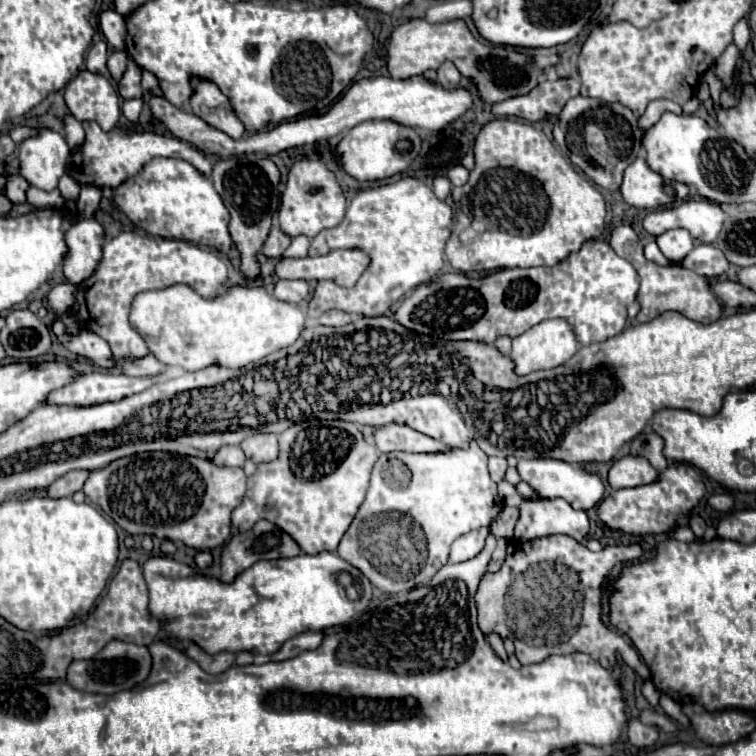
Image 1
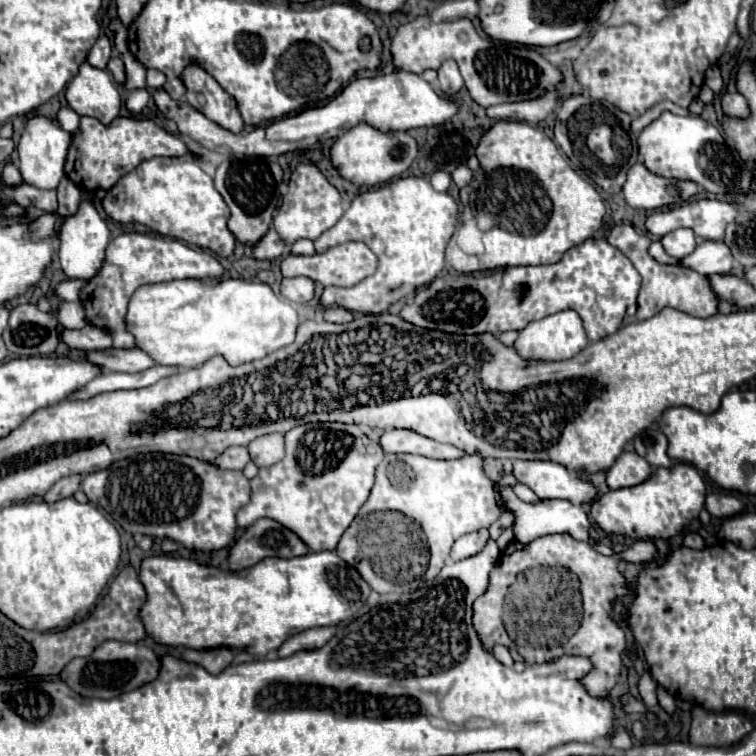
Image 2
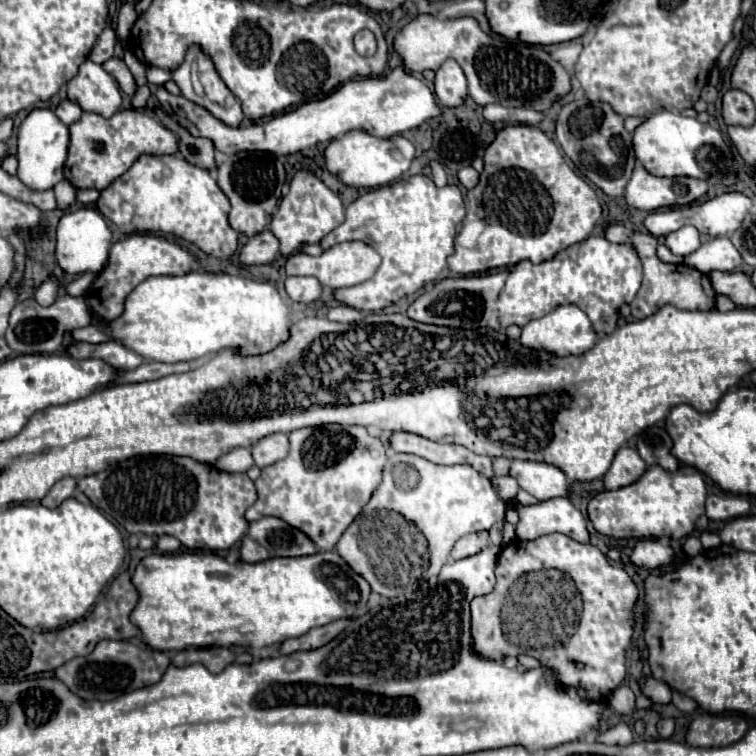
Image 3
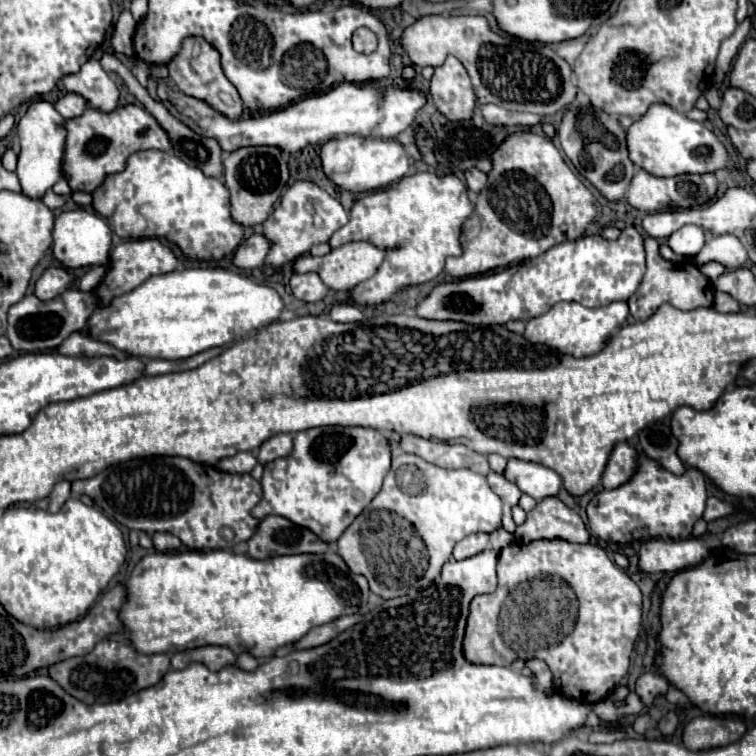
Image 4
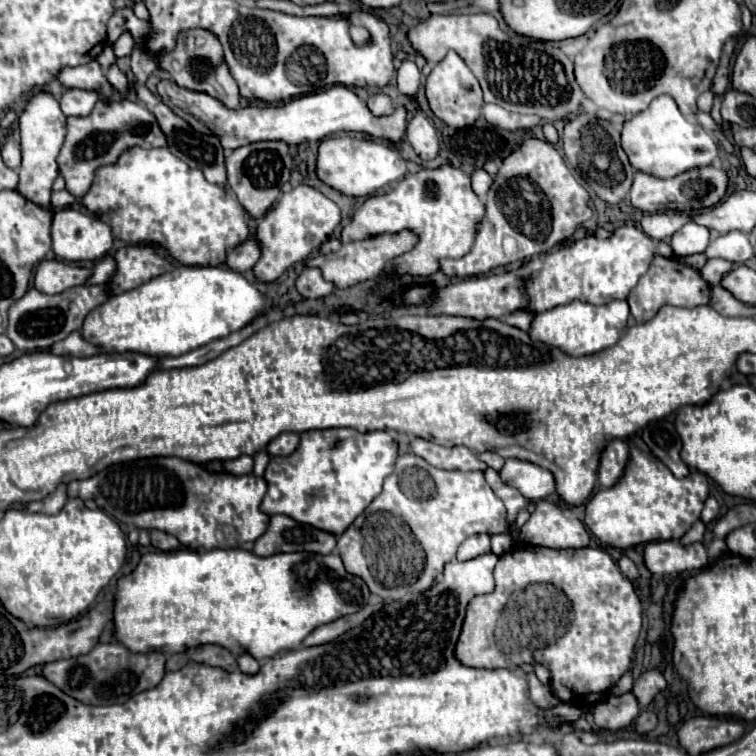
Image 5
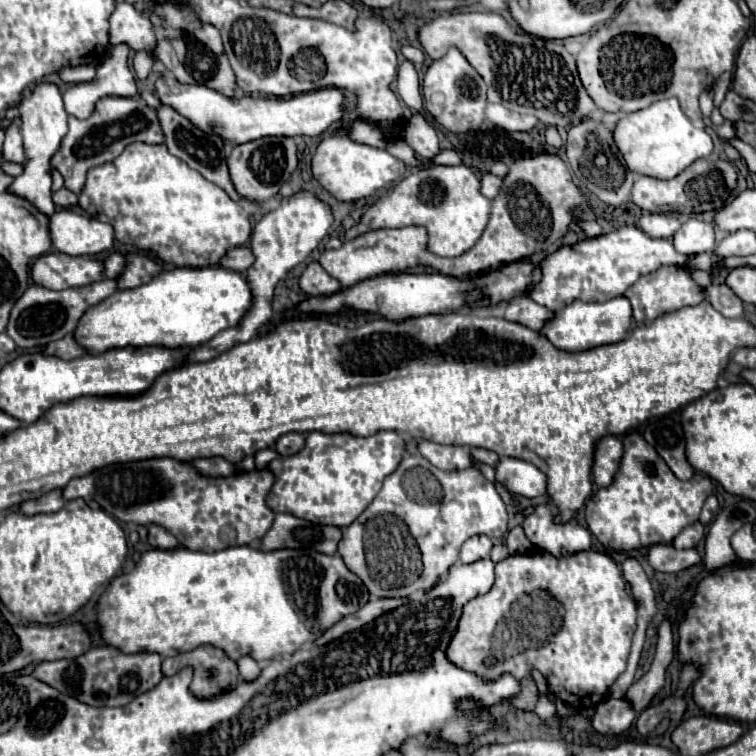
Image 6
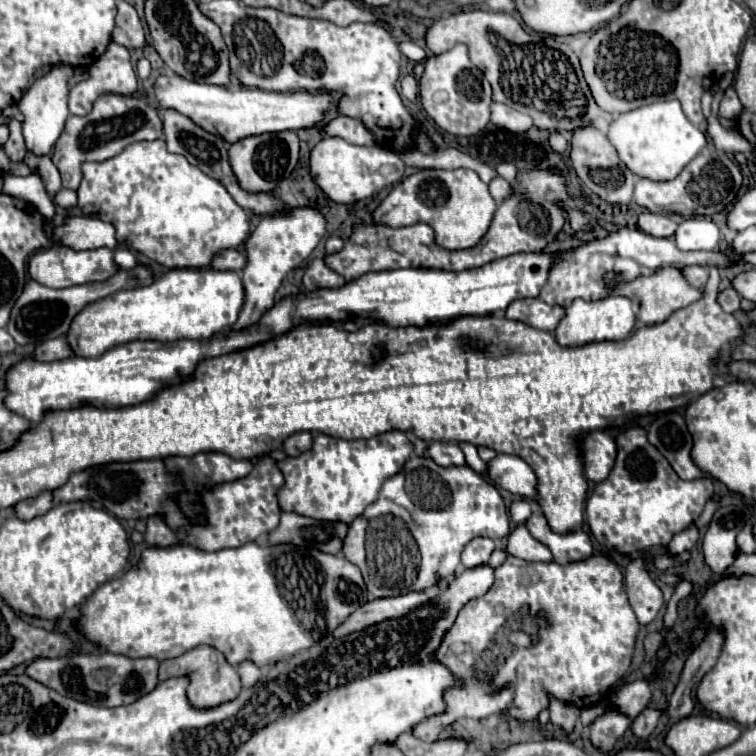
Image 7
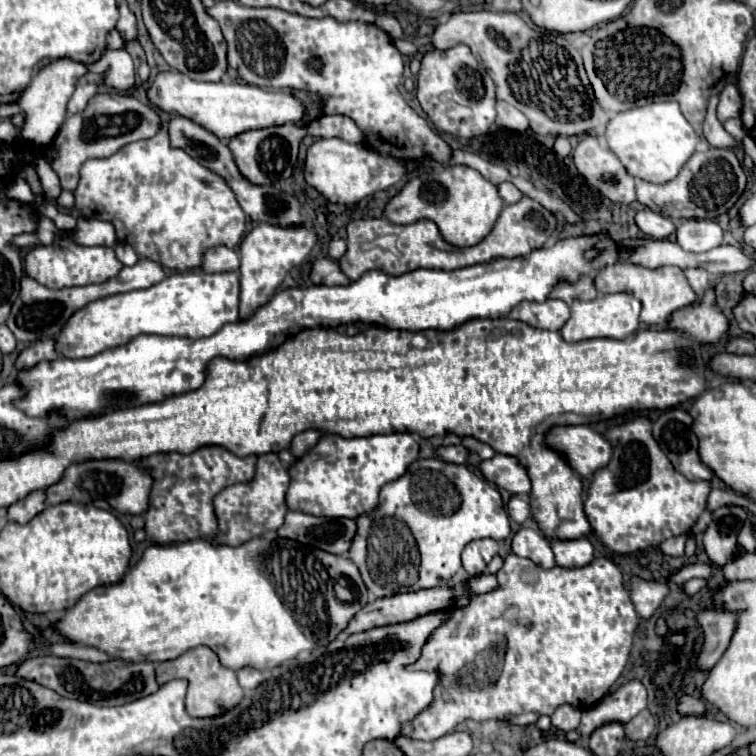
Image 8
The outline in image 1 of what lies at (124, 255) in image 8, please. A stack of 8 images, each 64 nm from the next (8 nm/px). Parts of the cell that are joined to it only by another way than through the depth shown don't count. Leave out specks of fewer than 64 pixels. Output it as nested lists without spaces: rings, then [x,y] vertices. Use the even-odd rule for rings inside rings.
[[[58,284],[48,292],[48,308],[56,314],[62,316],[72,304],[74,304],[74,284]]]

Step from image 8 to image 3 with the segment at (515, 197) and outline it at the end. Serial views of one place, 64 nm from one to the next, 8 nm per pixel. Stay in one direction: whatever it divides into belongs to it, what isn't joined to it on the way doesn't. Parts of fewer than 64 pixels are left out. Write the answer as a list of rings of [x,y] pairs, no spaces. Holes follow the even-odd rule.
[[[464,166],[458,170],[458,180],[464,188],[474,188],[478,182],[478,172],[472,166]]]

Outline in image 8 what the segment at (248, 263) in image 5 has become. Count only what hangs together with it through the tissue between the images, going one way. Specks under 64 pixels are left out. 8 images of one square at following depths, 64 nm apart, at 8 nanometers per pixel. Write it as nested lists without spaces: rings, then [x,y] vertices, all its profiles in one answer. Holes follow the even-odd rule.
[[[210,248],[204,254],[202,270],[204,272],[228,272],[228,270],[238,270],[240,268],[240,256],[232,248]]]

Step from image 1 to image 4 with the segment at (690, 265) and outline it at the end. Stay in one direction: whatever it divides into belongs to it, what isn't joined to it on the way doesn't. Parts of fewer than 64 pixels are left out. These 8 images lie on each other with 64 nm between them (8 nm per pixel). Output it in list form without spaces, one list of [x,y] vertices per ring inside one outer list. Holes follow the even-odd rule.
[[[722,234],[714,238],[704,244],[704,248],[692,258],[692,262],[698,268],[702,268],[708,262],[720,262],[722,266],[726,266],[726,270],[742,268],[746,262],[746,250],[740,244],[740,240],[734,234]]]

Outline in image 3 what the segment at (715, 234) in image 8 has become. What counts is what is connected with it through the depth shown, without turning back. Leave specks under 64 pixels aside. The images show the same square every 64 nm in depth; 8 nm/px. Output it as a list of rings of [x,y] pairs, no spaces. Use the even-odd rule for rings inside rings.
[[[684,226],[664,238],[664,246],[678,256],[688,256],[700,248],[700,232],[694,226]]]

